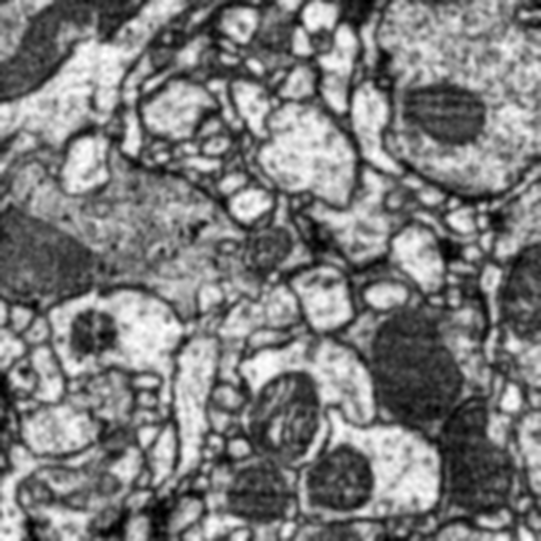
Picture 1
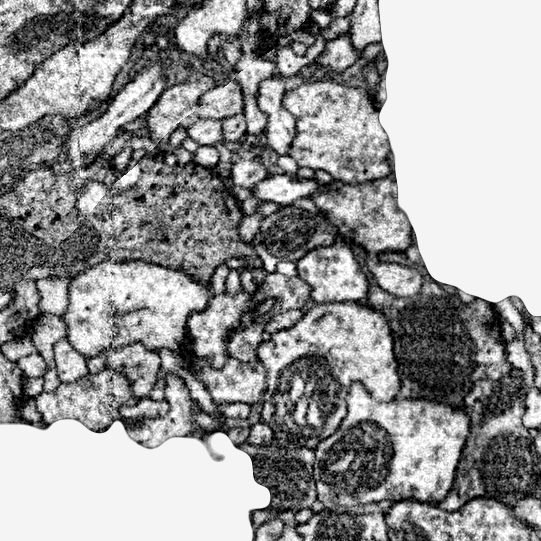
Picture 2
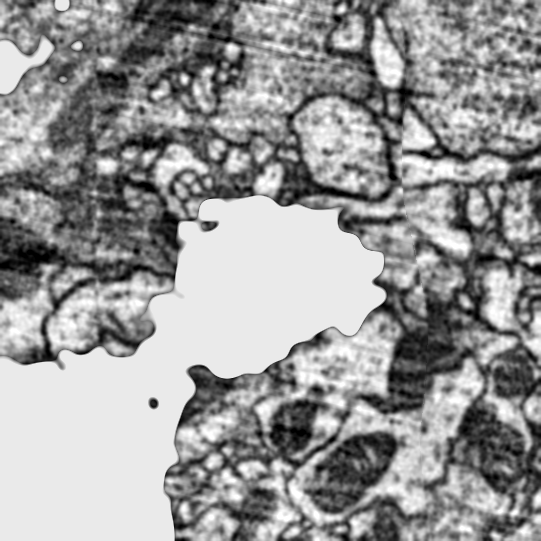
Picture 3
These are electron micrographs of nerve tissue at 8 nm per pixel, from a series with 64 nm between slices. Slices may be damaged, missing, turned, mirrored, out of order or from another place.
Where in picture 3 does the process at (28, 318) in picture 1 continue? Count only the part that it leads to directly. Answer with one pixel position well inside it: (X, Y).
(71, 278)

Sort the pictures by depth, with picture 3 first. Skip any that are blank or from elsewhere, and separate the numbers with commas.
3, 2, 1

